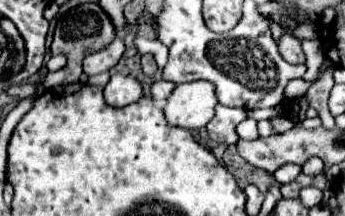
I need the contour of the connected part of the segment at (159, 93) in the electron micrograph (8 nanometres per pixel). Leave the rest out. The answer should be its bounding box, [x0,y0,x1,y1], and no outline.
[151,81,175,103]

